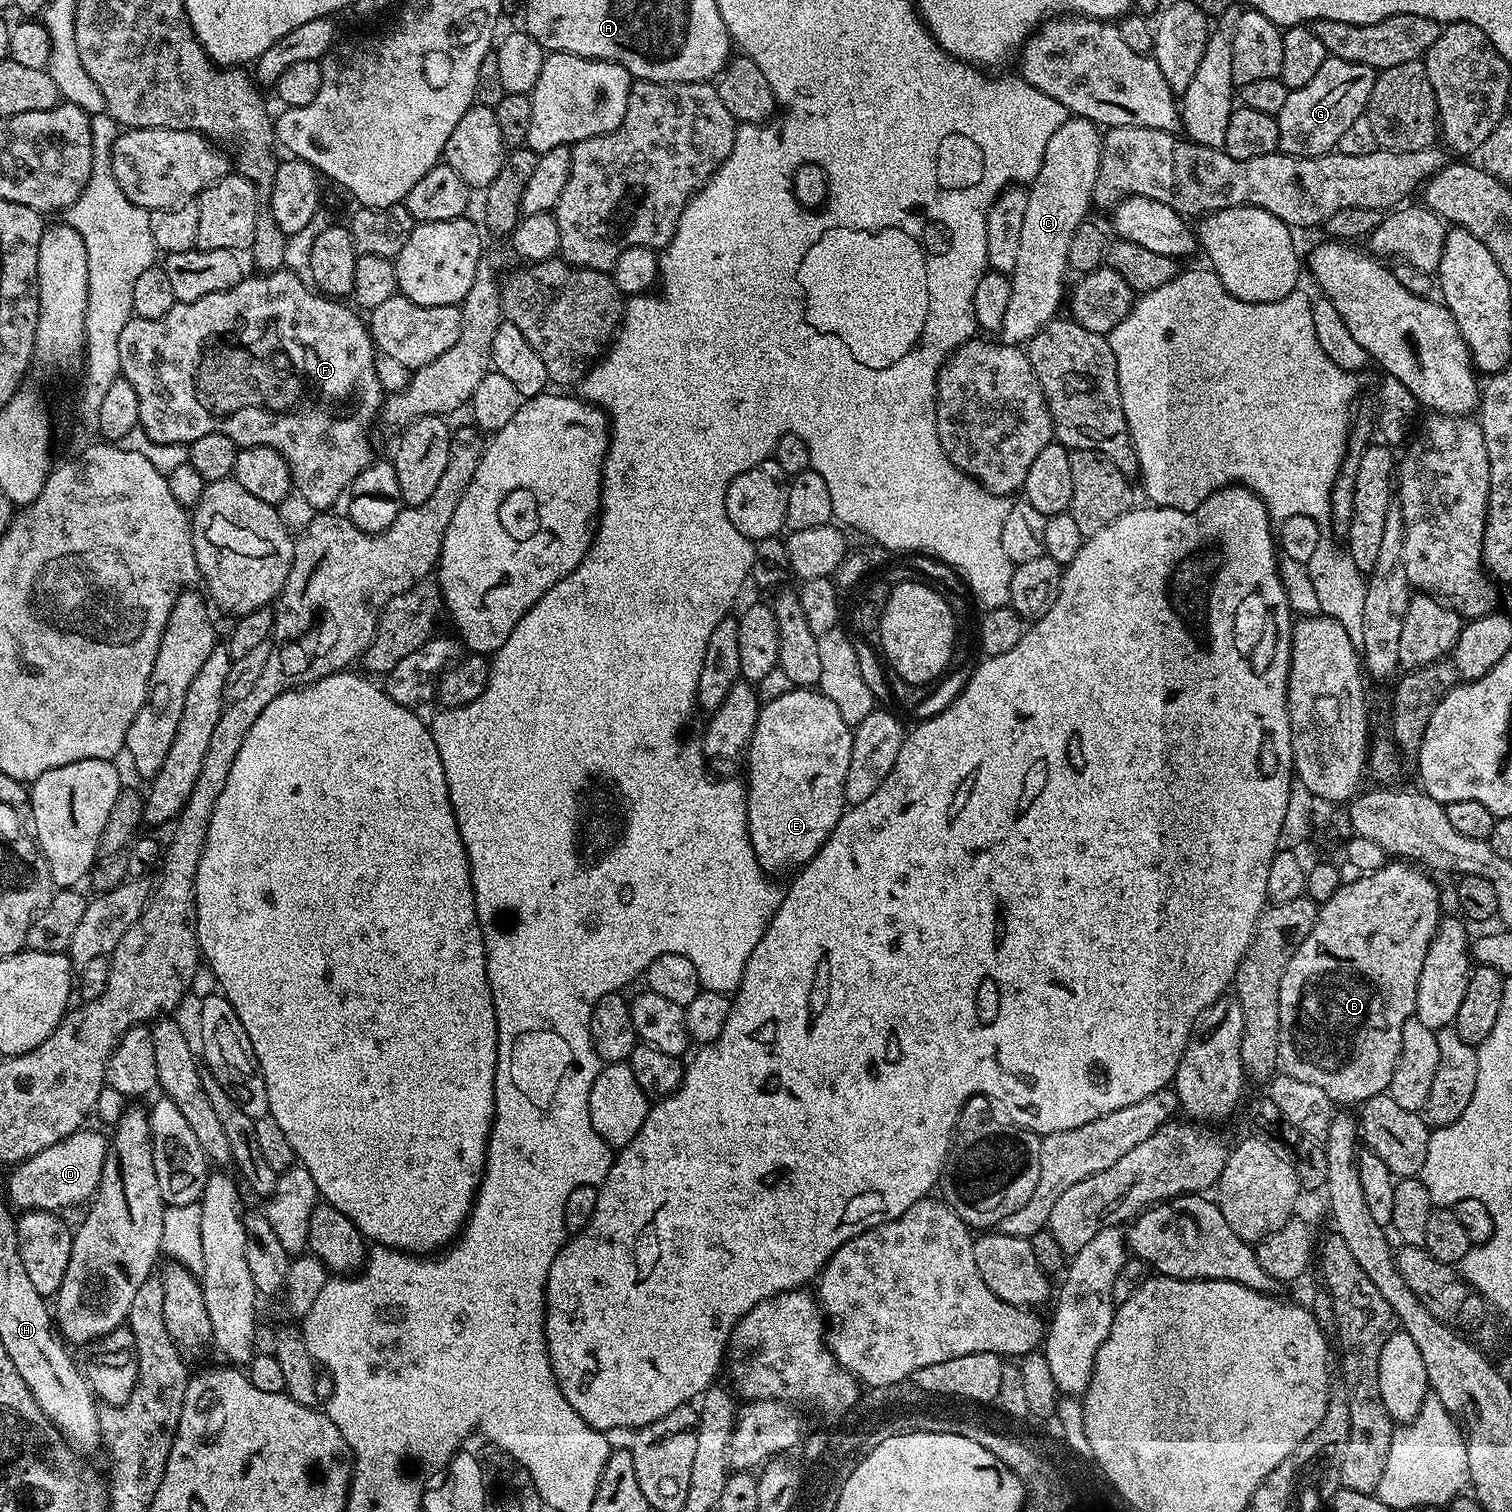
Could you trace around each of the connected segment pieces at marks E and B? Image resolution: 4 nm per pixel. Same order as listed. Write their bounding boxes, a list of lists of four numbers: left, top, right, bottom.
[[746,686,852,874],[1278,862,1442,1106]]

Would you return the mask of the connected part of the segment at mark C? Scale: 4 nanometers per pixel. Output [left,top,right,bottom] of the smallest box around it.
[998,116,1102,346]

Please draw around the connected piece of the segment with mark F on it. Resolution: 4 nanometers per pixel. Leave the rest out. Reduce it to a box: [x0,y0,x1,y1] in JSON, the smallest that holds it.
[118,270,386,510]

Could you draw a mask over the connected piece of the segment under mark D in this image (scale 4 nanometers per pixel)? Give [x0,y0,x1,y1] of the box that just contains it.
[8,1130,109,1213]

